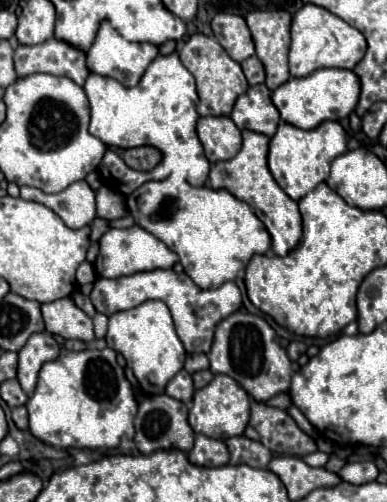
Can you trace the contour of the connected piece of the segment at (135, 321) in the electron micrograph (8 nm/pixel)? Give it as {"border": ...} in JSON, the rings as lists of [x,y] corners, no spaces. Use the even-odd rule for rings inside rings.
{"border":[[[149,300],[137,308],[109,316],[109,330],[105,338],[109,348],[121,352],[125,360],[131,362],[131,370],[139,382],[139,388],[147,396],[165,392],[171,376],[175,376],[183,368],[185,348],[175,332],[169,308],[159,300]]]}

